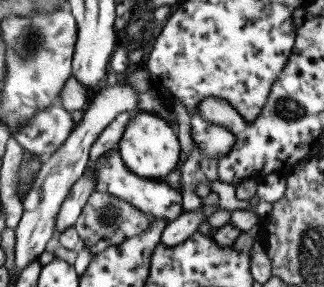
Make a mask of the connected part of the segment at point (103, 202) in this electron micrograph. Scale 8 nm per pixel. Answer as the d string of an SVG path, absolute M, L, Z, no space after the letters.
M95 191L84 204L83 210L73 227L81 237L80 245L82 247L86 246L96 255L110 246L117 246L128 238L143 234L153 221L153 218L148 213L141 212L141 210L135 208L121 197L108 192Z

